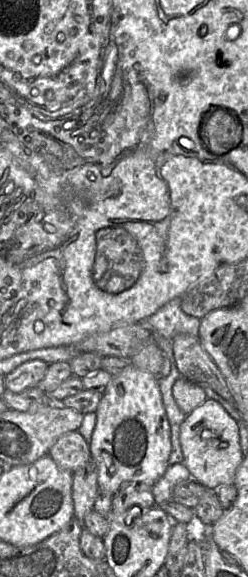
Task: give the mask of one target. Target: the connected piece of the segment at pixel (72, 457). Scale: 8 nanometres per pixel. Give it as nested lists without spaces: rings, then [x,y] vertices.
[[[79,430],[69,431],[59,437],[51,447],[49,455],[59,467],[75,473],[89,462],[90,444]]]

